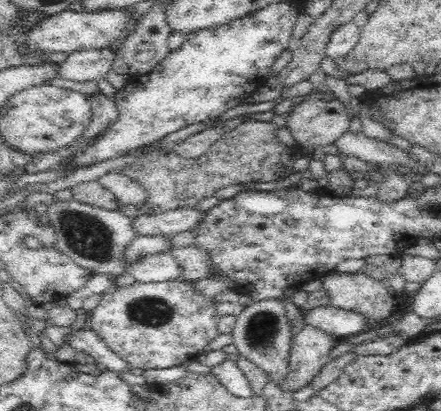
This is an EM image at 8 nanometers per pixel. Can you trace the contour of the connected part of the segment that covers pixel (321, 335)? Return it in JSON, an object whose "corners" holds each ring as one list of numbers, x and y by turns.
{"corners":[[306,323,293,336,289,359,292,372,281,389,294,391,310,383,320,368,329,362,330,351,339,341,326,331]]}

